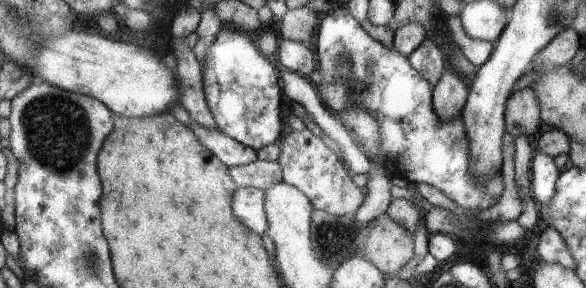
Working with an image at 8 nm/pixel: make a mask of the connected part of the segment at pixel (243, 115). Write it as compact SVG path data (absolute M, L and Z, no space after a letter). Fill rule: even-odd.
M223 25L216 43L206 53L202 67L206 101L222 133L256 151L268 147L274 141L280 143L284 135L278 73L268 63L268 59L262 57L246 33Z

